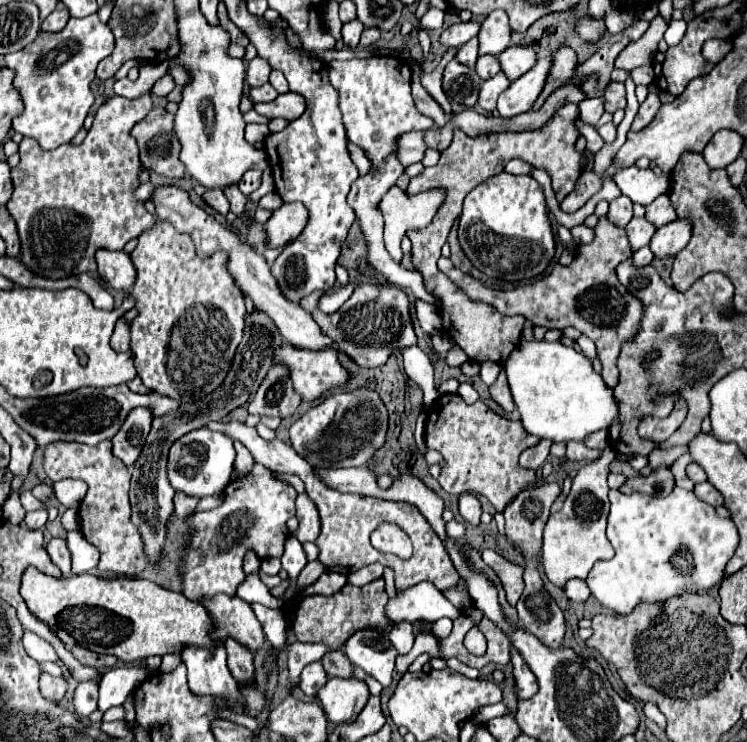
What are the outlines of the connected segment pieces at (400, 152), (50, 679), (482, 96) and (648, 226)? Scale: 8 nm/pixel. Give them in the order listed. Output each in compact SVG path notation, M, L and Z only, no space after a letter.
M409 132L401 136L401 142L397 142L397 156L401 158L401 164L409 166L415 162L421 162L425 152L427 152L427 144L425 144L425 132Z
M41 674L41 694L47 700L59 702L65 696L65 692L67 692L67 680L63 676L55 678L49 674Z
M501 72L497 76L485 80L483 86L481 86L481 92L479 92L479 106L487 112L493 112L495 106L497 106L499 94L505 92L509 88L509 84L511 84L511 80Z
M633 218L627 226L625 226L627 234L629 234L629 242L633 250L639 250L641 246L647 246L655 234L655 226L647 220L647 218Z

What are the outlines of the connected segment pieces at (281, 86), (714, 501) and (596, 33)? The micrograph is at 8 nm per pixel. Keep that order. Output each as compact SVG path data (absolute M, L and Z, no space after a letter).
M273 70L271 72L271 76L269 76L269 84L277 90L277 92L289 92L289 84L287 84L287 80L285 80L285 76L281 74L281 72L277 72L277 70Z
M709 482L697 484L697 486L695 486L695 494L697 494L697 498L701 498L703 502L709 502L711 506L723 506L721 492L717 492Z
M587 16L587 18L583 18L581 22L577 22L575 32L577 32L583 40L589 40L589 42L599 42L601 34L605 32L605 24L603 24L603 20L595 20L595 18Z

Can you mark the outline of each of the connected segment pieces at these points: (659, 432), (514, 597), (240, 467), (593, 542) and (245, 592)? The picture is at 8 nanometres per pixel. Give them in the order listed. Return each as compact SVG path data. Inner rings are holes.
M685 398L675 400L675 408L667 418L655 418L655 416L645 416L639 424L639 436L655 442L667 440L685 420L687 416L687 404Z
M483 550L483 562L487 562L487 566L491 566L491 570L497 574L507 592L507 602L515 606L523 592L523 568L493 550Z
M234 441L234 448L236 450L235 470L237 470L239 474L249 474L249 470L251 470L253 464L255 464L253 456L251 456L248 449L239 441Z
M605 450L605 456L601 460L597 460L595 464L583 466L573 478L573 486L569 496L565 498L563 508L551 514L545 524L541 564L549 582L553 582L561 590L571 578L585 580L595 562L613 558L613 546L605 536L605 524L609 514L607 474L609 474L609 462L613 458L615 458L615 452Z
M249 574L249 576L237 586L235 596L241 598L241 600L245 600L245 602L249 602L249 604L251 604L251 602L261 602L261 604L265 604L265 606L269 606L269 608L281 608L281 606L283 606L283 602L281 602L279 598L271 596L269 588L261 582L259 574Z

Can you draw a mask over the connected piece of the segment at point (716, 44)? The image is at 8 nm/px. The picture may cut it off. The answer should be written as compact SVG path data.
M709 40L705 42L703 46L703 56L709 60L709 62L721 62L723 56L731 50L731 42L729 40Z

